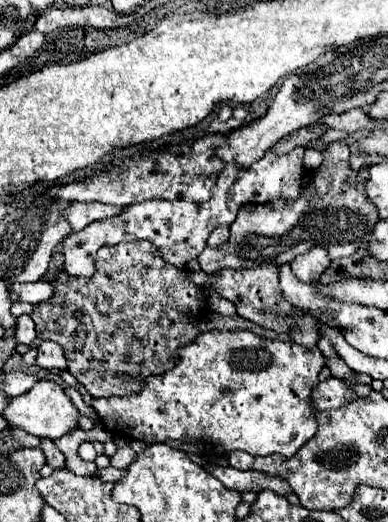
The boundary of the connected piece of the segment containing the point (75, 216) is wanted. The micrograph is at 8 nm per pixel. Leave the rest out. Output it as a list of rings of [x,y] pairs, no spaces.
[[[73,201],[71,207],[67,207],[67,209],[63,211],[63,217],[71,223],[73,231],[81,231],[83,227],[87,227],[87,225],[93,223],[93,221],[107,219],[107,217],[115,217],[115,215],[123,213],[123,209],[125,209],[125,207],[105,205],[105,203],[95,203],[95,201],[89,201],[89,203]]]

